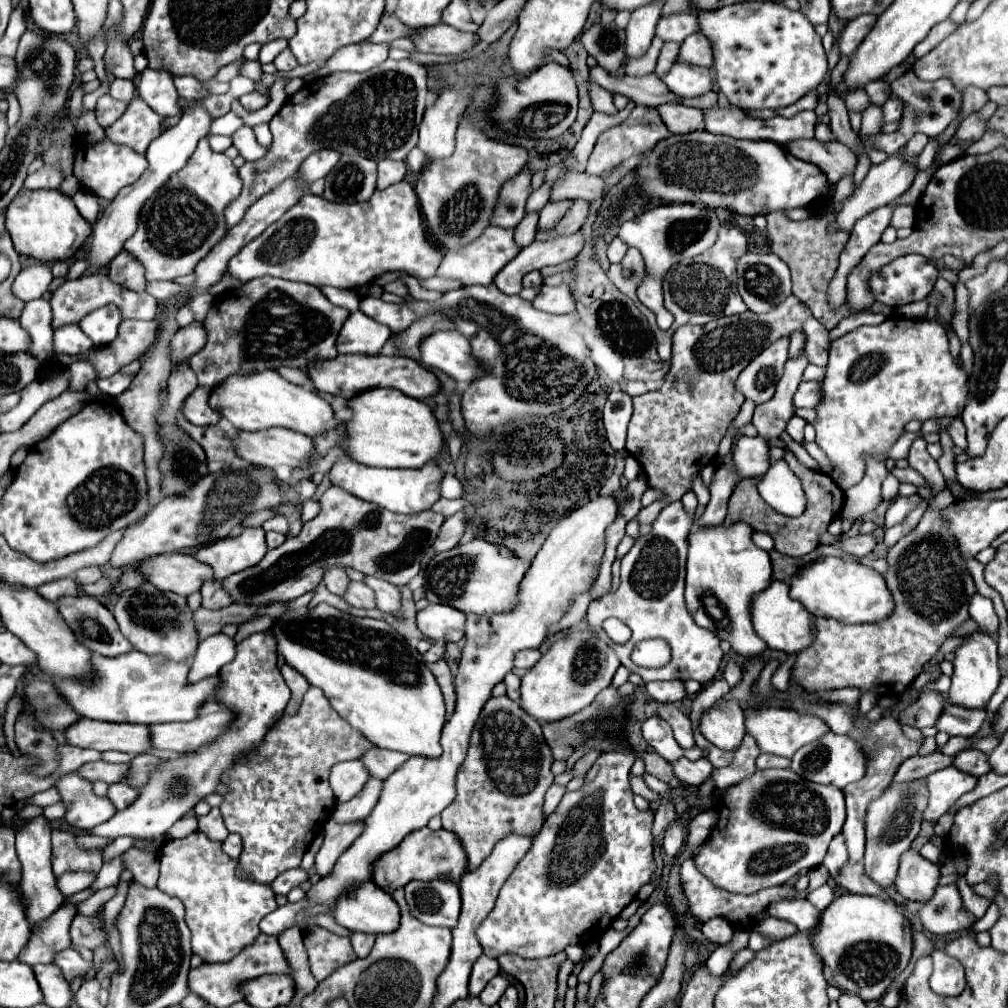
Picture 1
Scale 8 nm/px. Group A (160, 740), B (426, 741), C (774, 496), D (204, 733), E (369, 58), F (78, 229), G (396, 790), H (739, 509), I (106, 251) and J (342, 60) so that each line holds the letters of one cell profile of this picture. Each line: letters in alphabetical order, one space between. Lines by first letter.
A D
B
C
E J
F
G
H
I

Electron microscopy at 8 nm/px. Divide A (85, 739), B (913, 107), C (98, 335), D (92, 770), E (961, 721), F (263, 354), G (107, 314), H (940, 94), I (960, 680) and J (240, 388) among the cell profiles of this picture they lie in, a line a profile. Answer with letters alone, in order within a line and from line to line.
A
B H
C G
D
E
F
I
J

